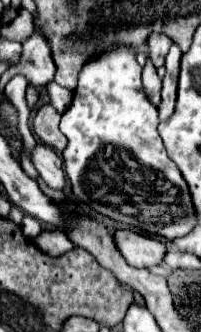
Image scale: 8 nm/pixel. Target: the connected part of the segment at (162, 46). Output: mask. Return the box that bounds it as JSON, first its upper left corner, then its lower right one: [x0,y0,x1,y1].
[147,35,171,69]

